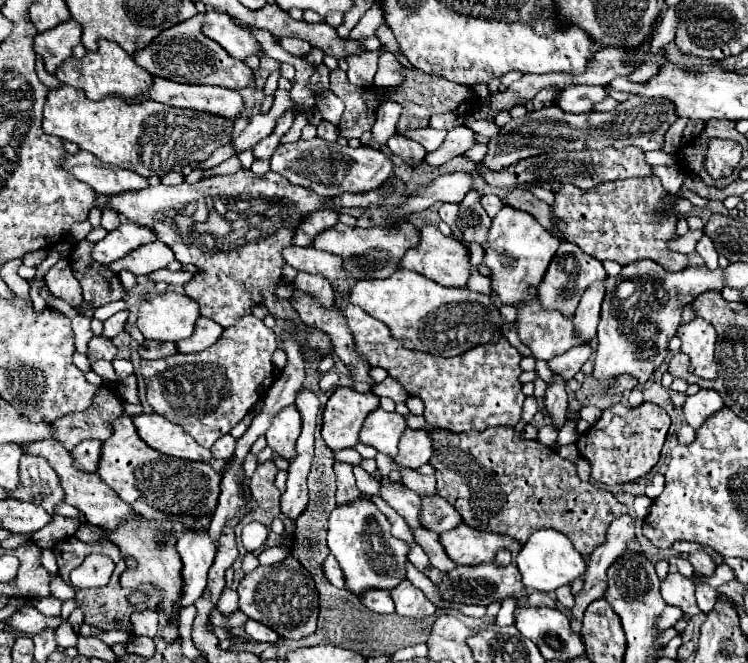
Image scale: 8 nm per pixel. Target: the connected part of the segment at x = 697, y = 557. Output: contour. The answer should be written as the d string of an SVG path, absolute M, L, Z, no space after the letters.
M702 550L690 554L690 562L692 562L692 566L694 566L694 572L704 574L704 576L712 576L714 570L718 568L718 564L714 564L712 556L706 554L706 552L702 552Z

